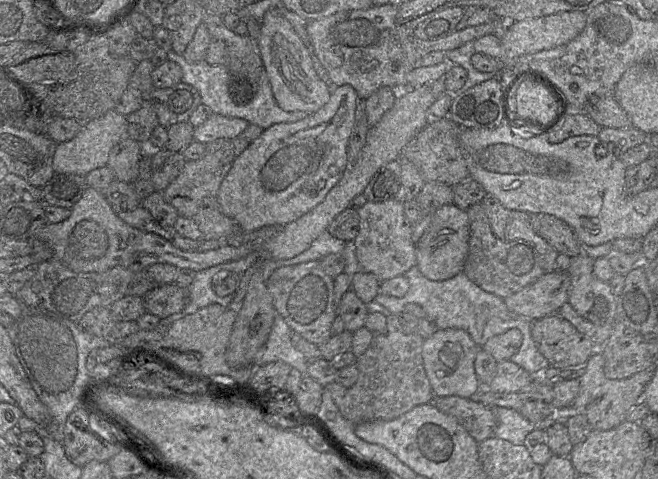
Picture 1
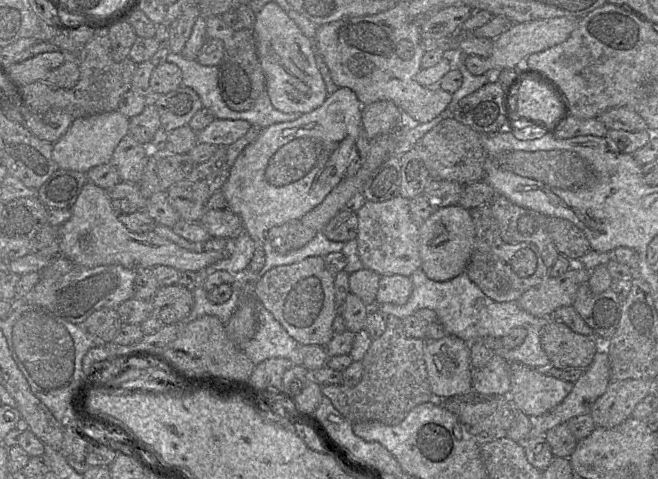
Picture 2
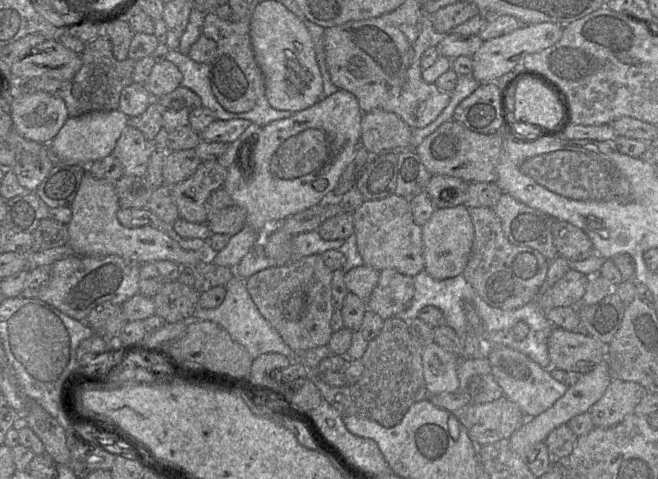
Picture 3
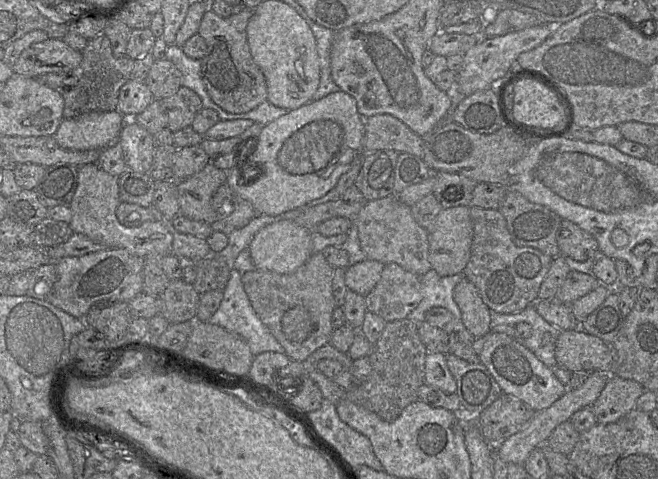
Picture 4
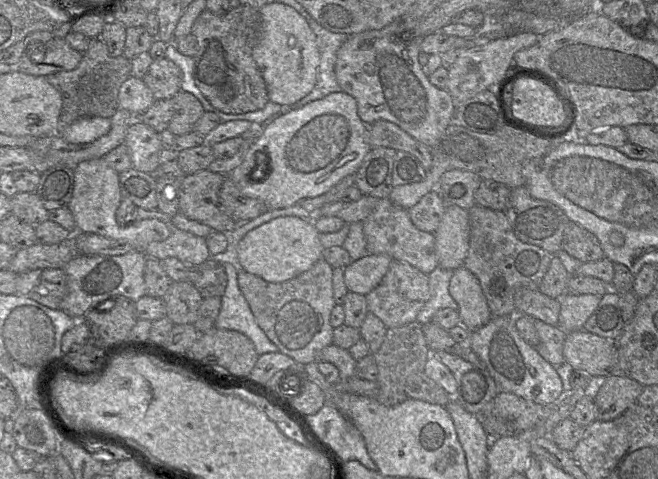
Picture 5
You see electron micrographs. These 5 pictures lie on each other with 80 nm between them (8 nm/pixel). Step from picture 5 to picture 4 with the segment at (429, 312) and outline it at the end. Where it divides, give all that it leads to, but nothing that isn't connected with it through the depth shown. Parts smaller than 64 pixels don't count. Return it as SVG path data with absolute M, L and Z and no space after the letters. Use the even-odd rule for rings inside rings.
M432 268L420 277L422 300L407 316L407 319L420 323L425 321L426 312L433 307L443 307L450 311L460 324L461 312L453 298L453 290L463 278L462 274L439 276Z

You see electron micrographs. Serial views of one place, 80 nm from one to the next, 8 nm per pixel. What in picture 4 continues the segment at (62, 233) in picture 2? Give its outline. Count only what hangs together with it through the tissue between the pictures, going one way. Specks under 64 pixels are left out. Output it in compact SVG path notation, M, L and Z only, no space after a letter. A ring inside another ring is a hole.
M96 163L78 167L77 188L70 209L70 227L74 233L83 234L101 247L120 248L141 258L162 257L171 253L173 237L166 227L156 221L147 221L137 227L125 227L116 217L120 203L118 177L113 176Z

